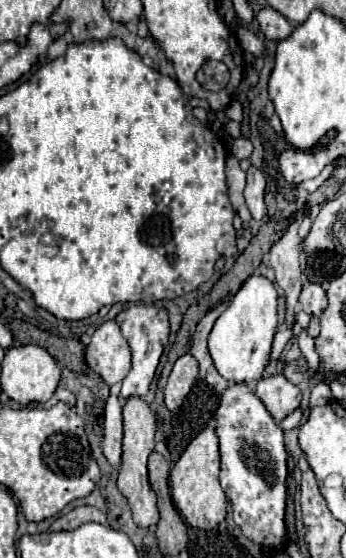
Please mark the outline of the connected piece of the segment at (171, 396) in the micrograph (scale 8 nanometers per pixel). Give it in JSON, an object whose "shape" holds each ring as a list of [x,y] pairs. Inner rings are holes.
{"shape":[[[183,354],[175,362],[173,372],[165,386],[165,404],[171,413],[175,414],[179,410],[179,406],[191,391],[191,386],[195,384],[197,378],[197,368],[199,368],[197,360],[191,354]]]}

